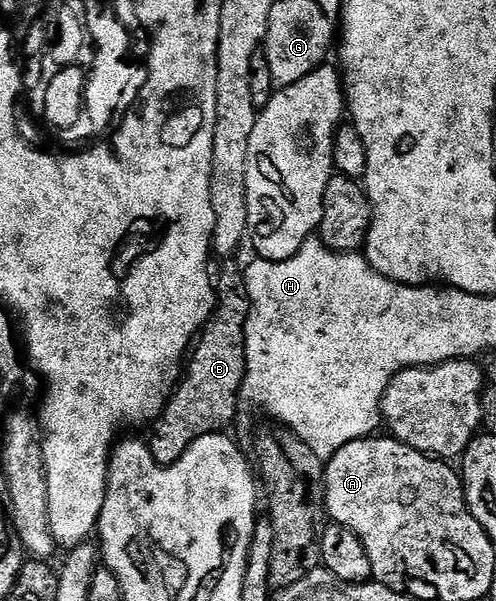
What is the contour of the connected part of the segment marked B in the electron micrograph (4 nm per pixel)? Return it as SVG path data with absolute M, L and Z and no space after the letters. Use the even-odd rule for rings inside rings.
M229 267L216 280L217 305L205 322L187 366L161 416L152 424L153 436L148 436L149 452L162 467L180 463L196 445L197 439L213 435L233 423L237 407L242 406L241 387L247 369L247 319L249 297L245 276Z

